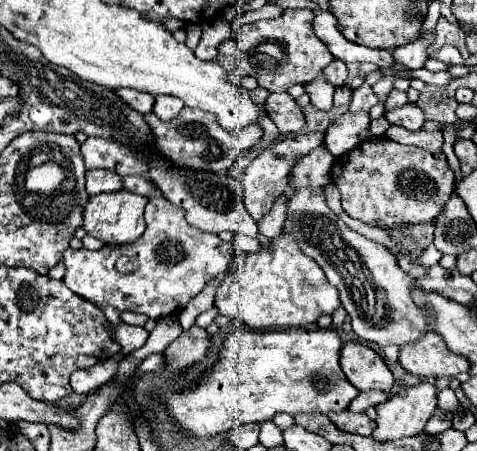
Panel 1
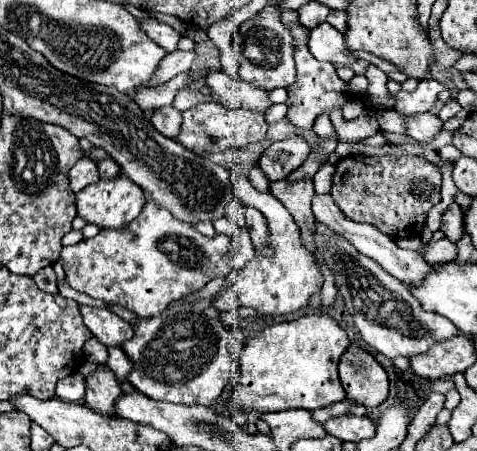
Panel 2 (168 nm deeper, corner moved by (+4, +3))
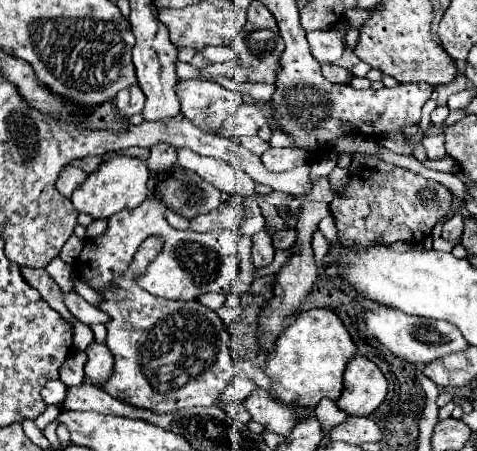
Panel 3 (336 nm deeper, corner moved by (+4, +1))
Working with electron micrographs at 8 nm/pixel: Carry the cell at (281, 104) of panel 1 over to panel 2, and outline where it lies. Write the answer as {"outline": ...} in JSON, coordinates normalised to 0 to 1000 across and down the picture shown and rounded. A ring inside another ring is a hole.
{"outline":[[[472,155],[442,160],[434,169],[434,191],[442,195],[442,208],[459,217],[459,231],[493,244],[493,239],[518,239],[556,253],[572,226],[564,222],[564,204],[551,195],[535,195],[530,186],[518,186],[509,177],[488,177]]]}

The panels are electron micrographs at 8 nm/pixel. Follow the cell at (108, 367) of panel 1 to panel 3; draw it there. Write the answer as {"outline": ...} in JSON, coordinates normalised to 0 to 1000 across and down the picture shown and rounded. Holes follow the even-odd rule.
{"outline":[[[107,843],[99,856],[90,856],[90,891],[99,891],[99,900],[128,900],[136,869],[140,856],[128,843]]]}

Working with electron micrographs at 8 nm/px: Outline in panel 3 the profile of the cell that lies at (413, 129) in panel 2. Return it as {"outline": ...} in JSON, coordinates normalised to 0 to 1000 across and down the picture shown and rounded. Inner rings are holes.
{"outline":[[[912,297],[912,302],[891,302],[887,306],[887,324],[895,333],[895,350],[899,355],[929,355],[937,350],[933,324],[929,324],[929,302]]]}

